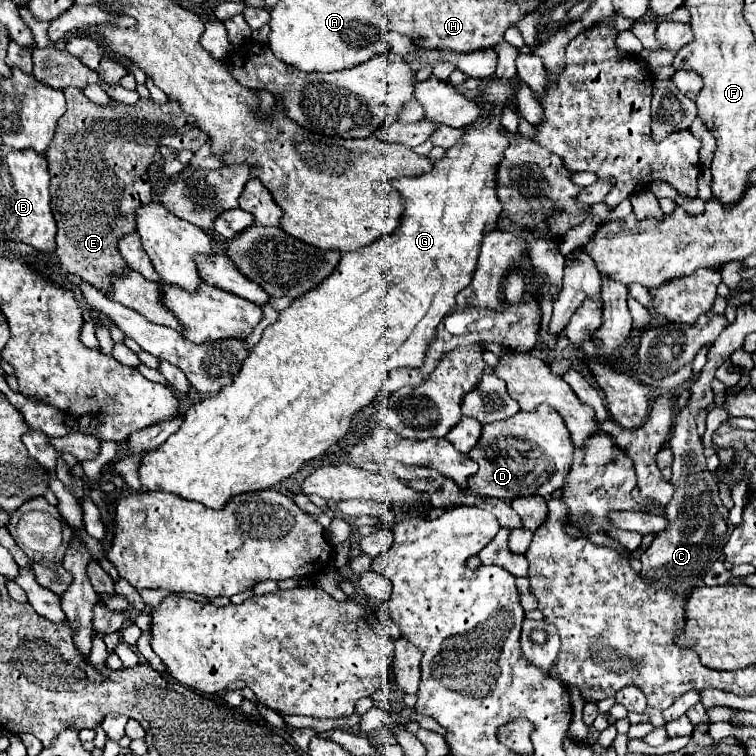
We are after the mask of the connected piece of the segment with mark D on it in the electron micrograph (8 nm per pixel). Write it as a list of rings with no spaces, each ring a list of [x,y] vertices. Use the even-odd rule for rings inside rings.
[[[541,405],[539,409],[527,413],[519,411],[505,421],[495,421],[483,427],[483,435],[477,447],[469,453],[473,461],[479,463],[479,471],[469,479],[469,489],[481,497],[499,497],[513,499],[525,495],[551,495],[553,491],[565,485],[565,477],[569,473],[569,465],[573,461],[573,441],[569,439],[569,431],[565,429],[565,421],[561,421],[559,413],[549,405]],[[513,437],[525,443],[531,443],[535,449],[509,449],[509,443],[503,439]],[[523,455],[525,463],[523,465]],[[525,467],[533,473],[525,475]]]

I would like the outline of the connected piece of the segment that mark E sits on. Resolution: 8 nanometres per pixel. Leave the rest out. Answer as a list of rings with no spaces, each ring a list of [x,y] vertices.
[[[67,87],[67,111],[59,119],[55,137],[45,153],[49,161],[51,175],[51,209],[57,221],[57,259],[73,275],[81,277],[85,283],[95,285],[103,293],[111,293],[111,279],[129,273],[125,259],[117,251],[117,235],[135,231],[135,211],[141,205],[151,203],[151,183],[147,169],[153,163],[153,155],[159,145],[171,143],[171,137],[177,137],[177,149],[191,149],[193,153],[207,143],[207,135],[199,131],[189,115],[185,115],[177,103],[169,101],[159,107],[151,99],[139,101],[135,105],[113,103],[109,107],[99,107],[91,103],[79,87]]]

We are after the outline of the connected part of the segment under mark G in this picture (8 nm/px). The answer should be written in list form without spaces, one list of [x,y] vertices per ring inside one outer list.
[[[491,79],[487,85],[481,87],[481,99],[479,99],[479,107],[481,107],[481,117],[487,115],[487,107],[485,105],[495,105],[495,117],[489,121],[489,123],[483,123],[483,121],[477,121],[473,125],[467,127],[467,133],[461,141],[457,141],[451,149],[445,151],[445,157],[435,161],[433,165],[433,171],[429,173],[423,173],[423,175],[415,175],[415,177],[401,177],[397,181],[393,181],[393,187],[401,193],[403,201],[405,201],[405,213],[411,213],[411,217],[403,217],[399,229],[395,229],[393,233],[373,241],[371,245],[365,245],[361,249],[355,249],[355,251],[349,251],[349,253],[343,253],[341,255],[341,261],[335,269],[335,273],[323,281],[319,287],[315,287],[313,291],[305,293],[303,297],[295,299],[291,303],[291,307],[287,307],[285,311],[279,313],[279,319],[269,325],[265,331],[263,331],[263,337],[261,341],[249,351],[247,359],[243,361],[243,367],[239,371],[239,375],[233,379],[231,385],[227,385],[225,389],[221,389],[219,393],[191,405],[187,411],[185,411],[185,421],[181,425],[181,429],[177,433],[173,433],[159,449],[151,451],[145,455],[141,467],[139,467],[139,475],[141,475],[141,483],[143,487],[147,487],[149,491],[169,491],[169,493],[175,493],[183,499],[193,499],[193,501],[199,501],[211,509],[221,509],[233,495],[237,493],[247,493],[247,491],[259,491],[259,489],[269,489],[271,485],[279,483],[281,479],[293,475],[305,461],[309,459],[315,459],[319,457],[321,453],[325,453],[333,443],[337,443],[345,433],[347,429],[351,427],[351,419],[353,415],[363,409],[365,405],[369,405],[377,393],[381,391],[383,387],[383,381],[387,379],[387,375],[399,367],[405,367],[405,369],[417,369],[419,365],[423,365],[425,361],[425,355],[427,355],[427,349],[429,345],[433,345],[435,341],[435,335],[437,335],[437,325],[441,323],[441,319],[445,315],[451,313],[451,309],[455,307],[455,295],[465,289],[469,283],[471,283],[471,277],[473,277],[473,269],[477,265],[477,257],[479,257],[479,245],[481,245],[481,237],[483,237],[483,231],[489,231],[493,229],[499,213],[501,213],[501,203],[495,195],[495,167],[501,163],[503,159],[503,149],[507,147],[507,137],[501,135],[501,121],[499,121],[499,113],[505,105],[513,103],[511,97],[513,97],[513,91],[515,91],[515,85],[513,83],[499,83],[497,79]]]

